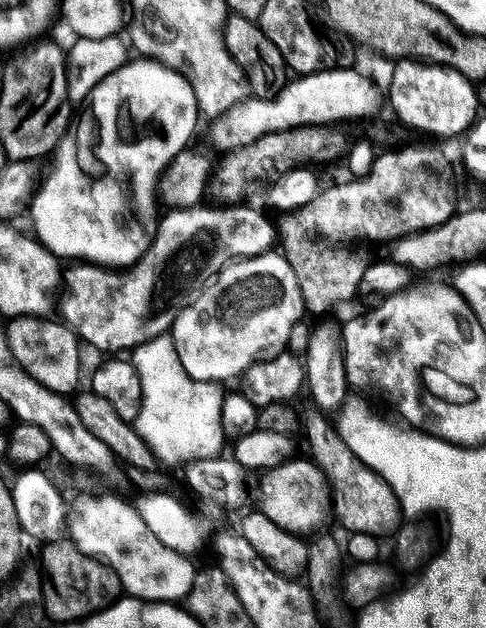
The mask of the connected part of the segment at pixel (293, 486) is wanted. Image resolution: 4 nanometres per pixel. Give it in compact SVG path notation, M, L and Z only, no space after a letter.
M311 458L286 459L277 467L267 468L263 475L258 507L266 517L270 517L270 521L274 521L274 525L282 525L282 529L290 533L308 537L319 532L327 524L324 522L327 521L328 515L330 519L334 511L332 487L322 473L322 469Z

